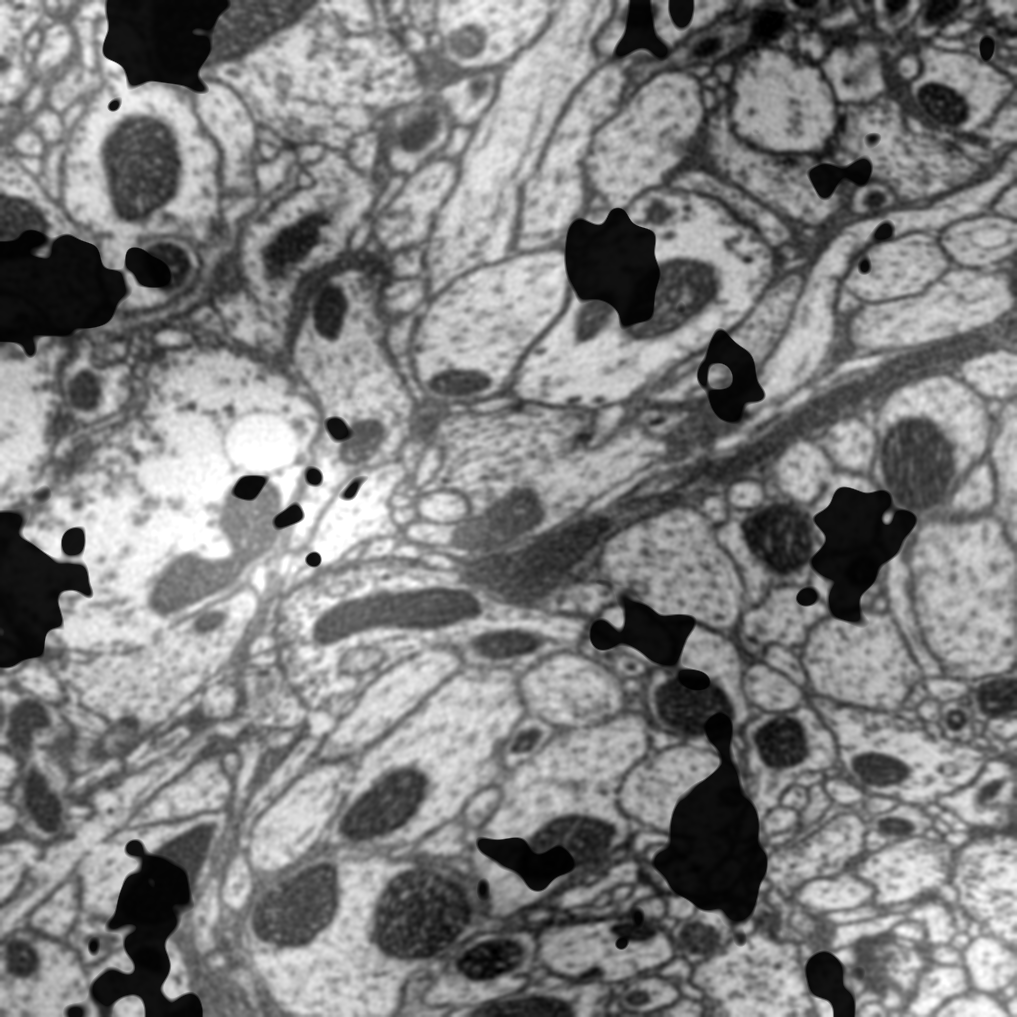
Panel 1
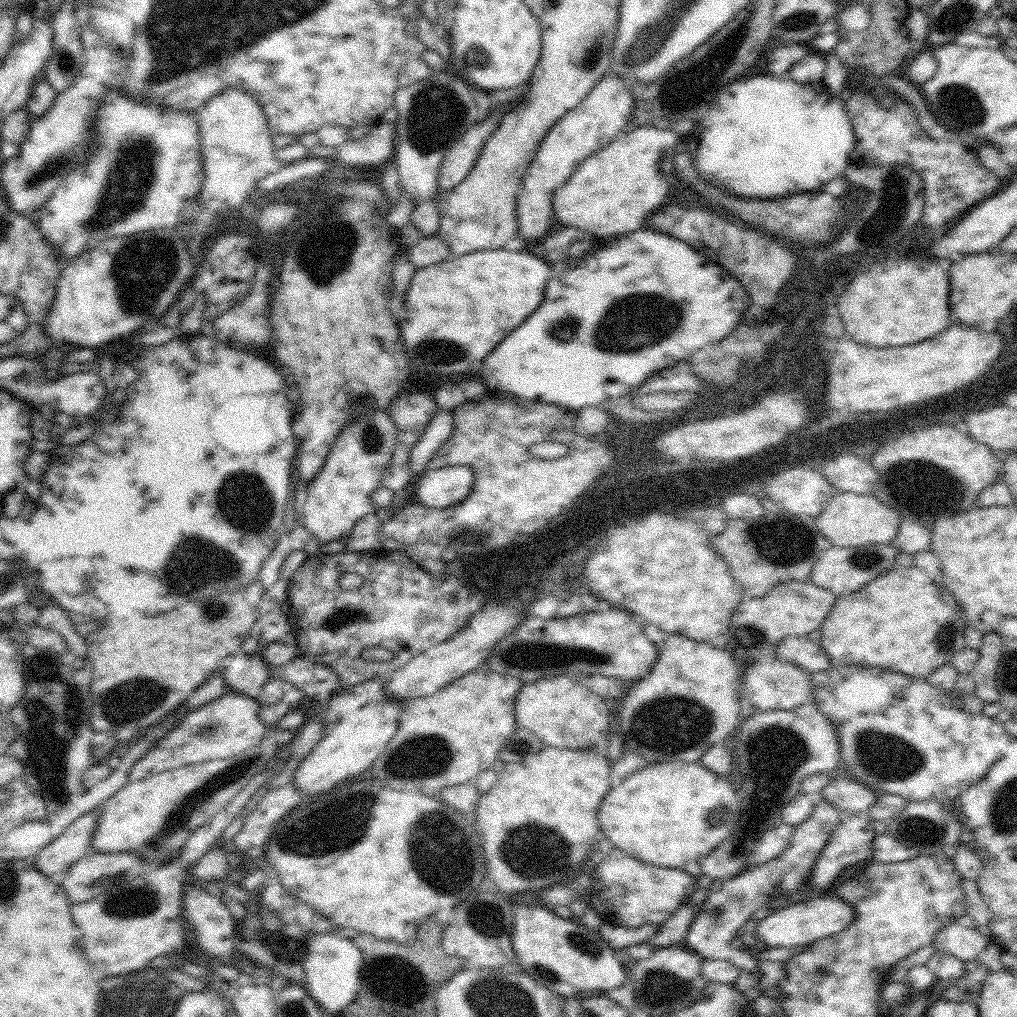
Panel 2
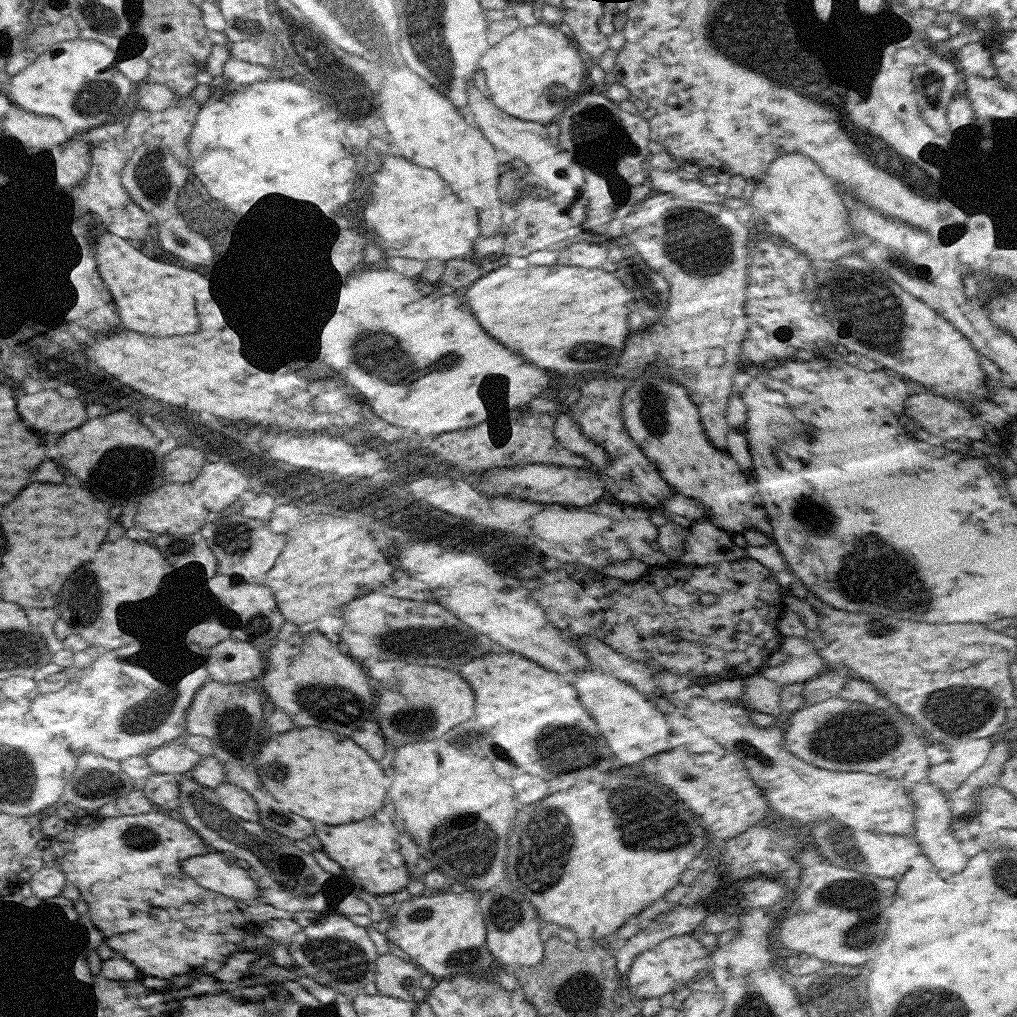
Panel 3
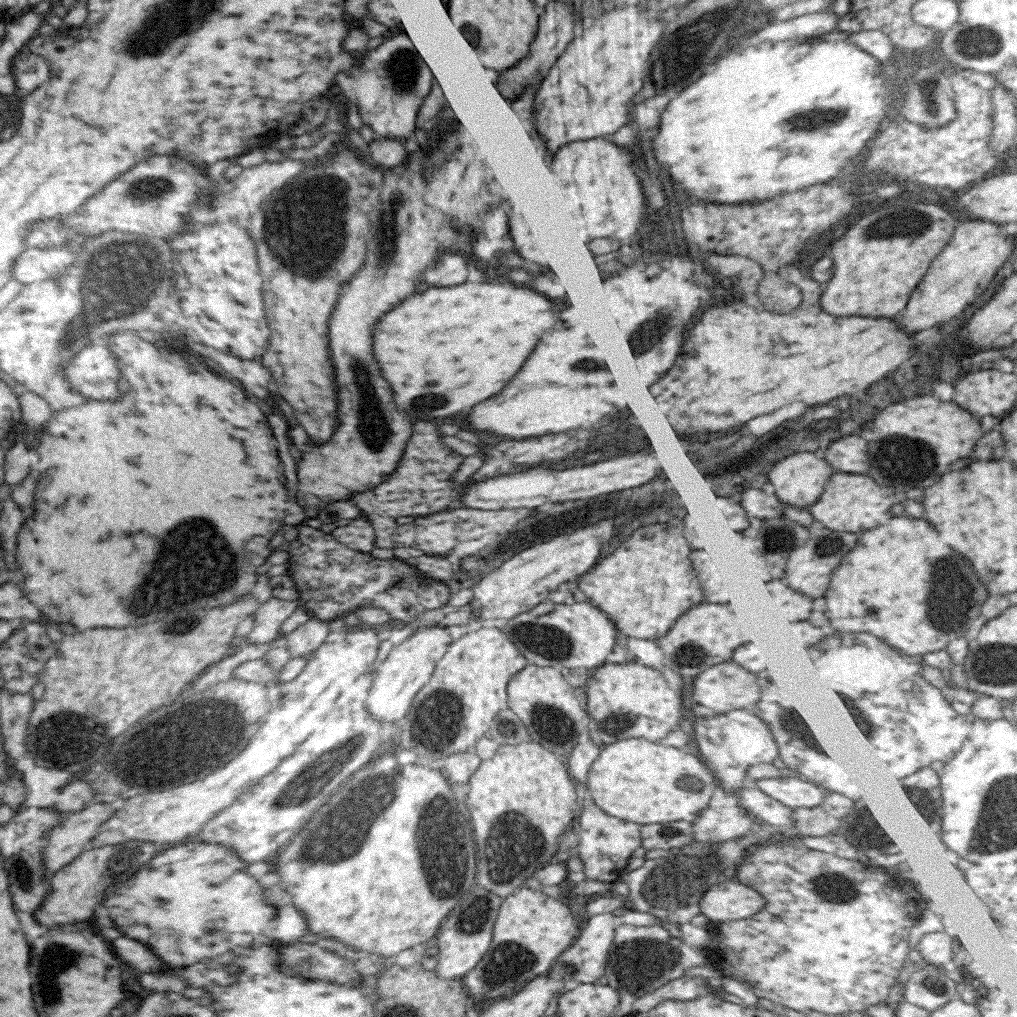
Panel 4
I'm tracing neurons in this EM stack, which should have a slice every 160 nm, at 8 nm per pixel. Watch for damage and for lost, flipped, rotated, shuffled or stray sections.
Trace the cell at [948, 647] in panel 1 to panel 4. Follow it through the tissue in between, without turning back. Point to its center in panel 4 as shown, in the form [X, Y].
[987, 512]

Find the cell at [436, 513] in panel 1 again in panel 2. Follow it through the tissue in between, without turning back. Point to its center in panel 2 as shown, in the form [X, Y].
[437, 489]

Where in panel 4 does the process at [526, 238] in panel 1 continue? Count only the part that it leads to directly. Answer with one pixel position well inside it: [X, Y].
[588, 94]

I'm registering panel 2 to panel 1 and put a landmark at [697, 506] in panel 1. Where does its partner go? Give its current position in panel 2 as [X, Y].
[685, 513]

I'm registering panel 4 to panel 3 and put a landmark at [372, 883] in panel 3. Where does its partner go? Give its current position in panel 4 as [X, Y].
[607, 876]

